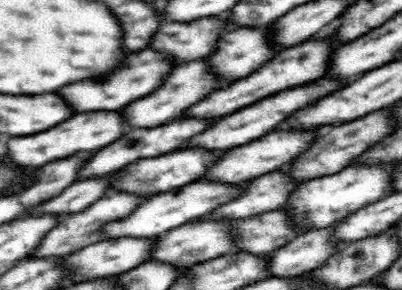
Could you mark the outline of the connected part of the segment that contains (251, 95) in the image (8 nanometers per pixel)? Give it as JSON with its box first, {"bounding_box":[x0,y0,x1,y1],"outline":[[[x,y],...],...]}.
{"bounding_box":[183,39,335,119],"outline":[[[319,39],[305,40],[291,49],[279,51],[269,63],[265,63],[261,69],[257,69],[253,75],[247,75],[245,79],[237,79],[225,89],[219,89],[205,97],[205,101],[199,101],[199,105],[191,105],[183,117],[195,117],[195,119],[209,119],[209,117],[221,117],[225,113],[233,113],[233,109],[241,109],[245,105],[251,105],[253,101],[259,101],[261,97],[269,97],[269,93],[277,93],[281,89],[289,89],[293,85],[303,85],[305,81],[313,81],[313,77],[321,77],[325,73],[325,57],[335,49],[335,45]]]}

